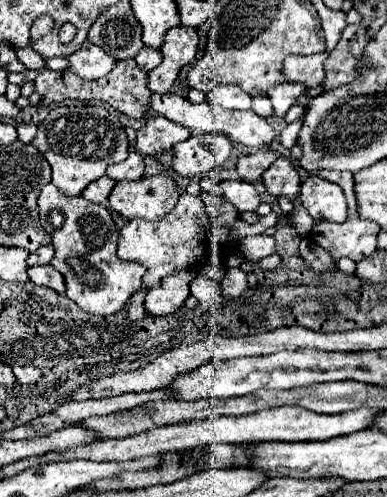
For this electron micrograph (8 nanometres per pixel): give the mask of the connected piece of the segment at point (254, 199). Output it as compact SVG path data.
M221 181L221 187L223 187L223 195L239 209L239 213L257 211L257 207L261 205L261 195L249 183Z

